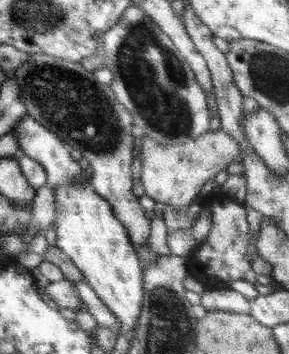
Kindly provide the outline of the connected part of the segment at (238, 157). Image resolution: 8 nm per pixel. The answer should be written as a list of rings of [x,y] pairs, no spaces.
[[[209,129],[196,138],[168,146],[142,135],[139,157],[145,199],[174,207],[181,212],[186,211],[194,201],[201,198],[200,189],[208,181],[214,179],[221,171],[228,170],[233,163],[243,161],[238,140],[222,129]]]

